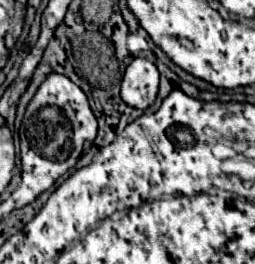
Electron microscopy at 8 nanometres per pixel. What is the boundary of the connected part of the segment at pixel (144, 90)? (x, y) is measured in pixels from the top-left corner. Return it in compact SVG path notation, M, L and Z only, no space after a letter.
M134 58L128 68L132 76L132 102L136 102L136 108L144 110L158 94L158 68L146 58Z

